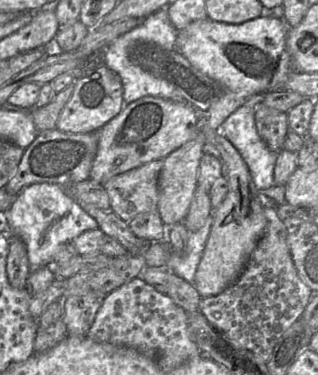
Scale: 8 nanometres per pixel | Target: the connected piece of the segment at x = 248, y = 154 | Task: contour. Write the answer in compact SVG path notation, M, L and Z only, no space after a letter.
M255 98L248 99L226 118L220 132L240 153L260 192L275 185L273 172L278 152L270 150L257 133L255 109Z

